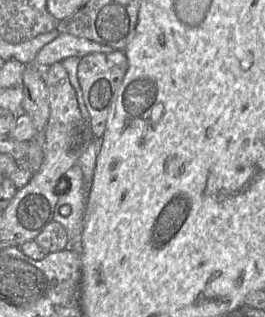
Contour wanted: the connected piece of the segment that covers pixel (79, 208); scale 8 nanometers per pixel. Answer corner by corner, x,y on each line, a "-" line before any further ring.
79,165
70,168
61,178
57,186
58,200
52,221
61,224
68,236
67,250
82,252
82,232
84,228
84,213
86,211
86,196
83,193
83,173

